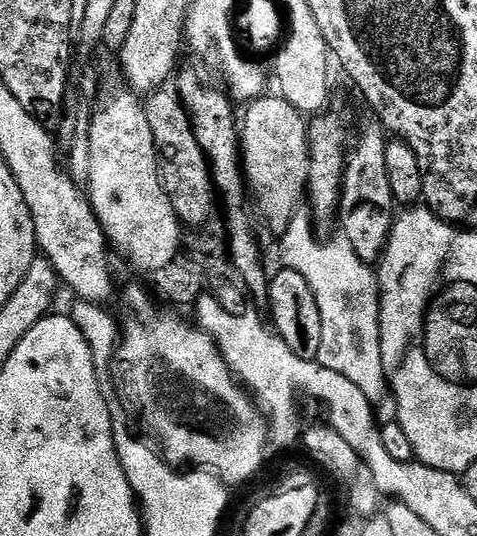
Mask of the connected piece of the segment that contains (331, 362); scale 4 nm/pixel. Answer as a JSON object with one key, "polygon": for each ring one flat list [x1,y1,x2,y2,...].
{"polygon":[[298,212,293,215,291,224,285,234,280,235,281,258,284,269,299,272,307,284,311,284,311,292,315,292,315,304,319,304,319,316,323,316,323,344,319,344,316,361,323,368,331,368,339,372,339,376,347,376,363,396,380,404,390,393,389,379,385,377,383,360,381,359,381,291,369,282,361,286,361,278,357,273,363,270,359,256,351,248,344,236,337,236,334,242,325,242,319,237,310,215]]}

